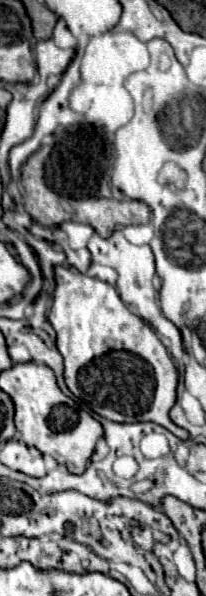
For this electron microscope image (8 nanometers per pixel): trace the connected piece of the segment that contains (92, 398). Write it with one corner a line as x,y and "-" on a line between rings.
71,266
55,268
55,292
53,306
49,310
49,322
57,332
57,348
65,360
65,384
83,400
95,414
113,422
155,422
181,440
189,440
189,432
169,420
169,410
175,404
177,390
177,368
171,354
161,344
155,330
145,324
139,316
131,314
125,302
119,298
115,286
77,272

